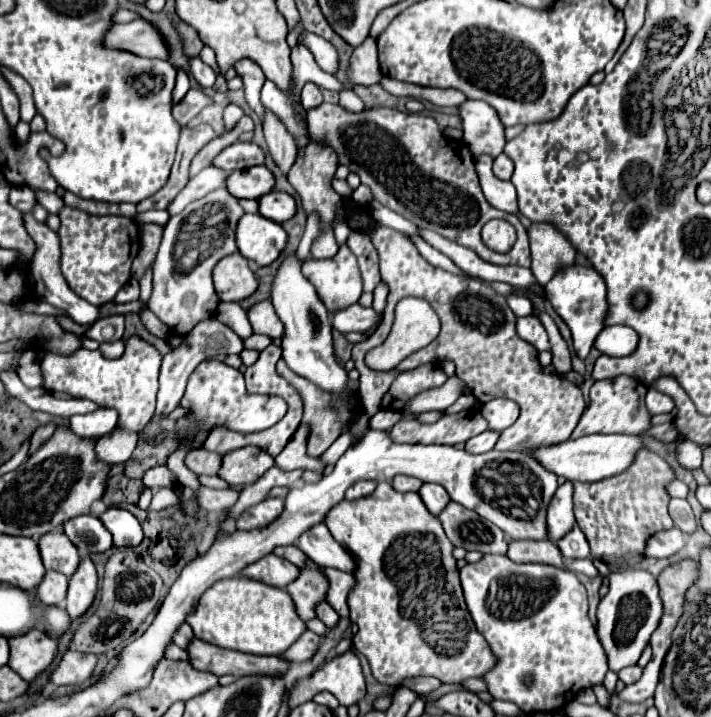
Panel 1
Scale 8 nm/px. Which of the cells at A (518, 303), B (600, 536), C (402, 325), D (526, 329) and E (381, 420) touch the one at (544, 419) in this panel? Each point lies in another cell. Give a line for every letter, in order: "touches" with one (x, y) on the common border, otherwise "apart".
A: touches (510, 307)
B: apart
C: touches (391, 328)
D: touches (524, 339)
E: touches (376, 411)

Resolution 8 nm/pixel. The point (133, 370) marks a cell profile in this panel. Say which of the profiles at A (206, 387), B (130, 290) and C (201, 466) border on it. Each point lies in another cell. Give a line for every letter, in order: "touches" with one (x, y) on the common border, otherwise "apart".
A: apart
B: apart
C: apart

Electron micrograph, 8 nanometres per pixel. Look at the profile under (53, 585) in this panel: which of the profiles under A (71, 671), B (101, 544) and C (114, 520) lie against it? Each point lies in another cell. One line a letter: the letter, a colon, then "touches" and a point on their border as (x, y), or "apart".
A: apart
B: apart
C: apart

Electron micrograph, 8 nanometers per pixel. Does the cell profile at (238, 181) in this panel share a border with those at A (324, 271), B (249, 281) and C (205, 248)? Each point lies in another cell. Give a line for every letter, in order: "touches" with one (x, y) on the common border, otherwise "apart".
A: apart
B: apart
C: touches (231, 193)

